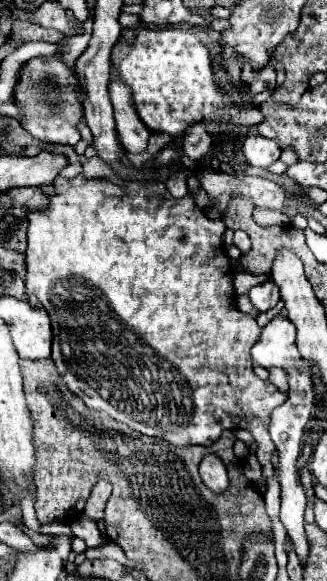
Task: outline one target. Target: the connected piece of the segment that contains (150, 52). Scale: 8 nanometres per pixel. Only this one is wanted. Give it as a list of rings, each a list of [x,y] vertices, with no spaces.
[[[140,28],[132,46],[124,42],[114,46],[112,62],[120,70],[122,80],[132,88],[138,116],[152,132],[178,138],[190,124],[200,120],[214,120],[216,124],[230,122],[234,126],[256,126],[264,120],[260,110],[238,108],[226,100],[228,96],[222,94],[214,80],[210,52],[192,32],[178,28]]]

